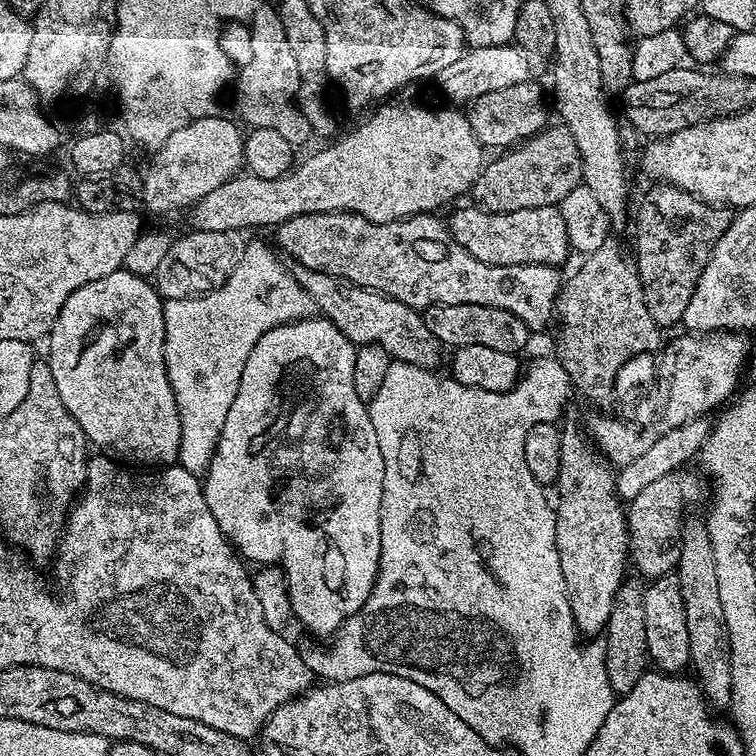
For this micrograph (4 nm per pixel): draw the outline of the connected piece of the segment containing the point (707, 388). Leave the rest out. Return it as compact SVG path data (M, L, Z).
M744 332L683 335L674 337L669 344L667 341L657 356L643 352L630 358L630 362L618 370L614 389L616 416L596 416L586 424L589 437L609 464L623 466L634 462L634 458L650 450L662 434L691 420L707 417L707 412L719 409L737 391L740 371L748 360L747 335Z

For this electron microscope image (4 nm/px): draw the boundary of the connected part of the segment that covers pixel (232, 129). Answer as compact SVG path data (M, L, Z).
M222 114L198 118L182 130L174 130L161 148L151 153L148 169L143 169L143 207L152 212L180 212L197 204L210 190L241 171L244 162L244 137L241 125L226 120Z

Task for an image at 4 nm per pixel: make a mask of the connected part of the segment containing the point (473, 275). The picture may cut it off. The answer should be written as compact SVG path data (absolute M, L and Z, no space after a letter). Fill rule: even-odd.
M315 212L314 214L302 214L295 216L289 220L275 225L276 240L280 243L279 251L283 253L289 261L306 266L310 270L318 270L322 274L334 274L335 276L344 276L350 282L354 282L363 288L372 288L376 292L381 292L383 296L394 298L398 302L402 302L406 306L417 310L423 310L434 306L435 304L477 304L478 306L494 306L502 310L510 310L510 314L514 314L518 318L522 318L522 322L533 333L540 332L548 323L553 323L554 313L556 311L556 295L560 293L560 285L562 283L561 269L559 267L551 268L545 264L519 264L518 266L494 266L486 262L478 262L478 258L470 255L465 248L458 246L458 242L454 242L454 238L448 233L448 225L443 219L439 220L436 214L421 214L418 216L408 216L405 220L395 220L394 222L386 222L385 224L375 224L366 218L362 218L353 212Z

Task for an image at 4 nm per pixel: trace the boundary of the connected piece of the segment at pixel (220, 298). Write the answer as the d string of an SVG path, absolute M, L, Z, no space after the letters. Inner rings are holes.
M260 240L245 243L238 266L221 288L185 300L164 300L164 361L182 422L178 464L191 472L203 473L216 455L226 413L238 394L242 366L246 366L258 338L274 326L297 319L298 314L304 318L313 315L310 294L273 252Z

